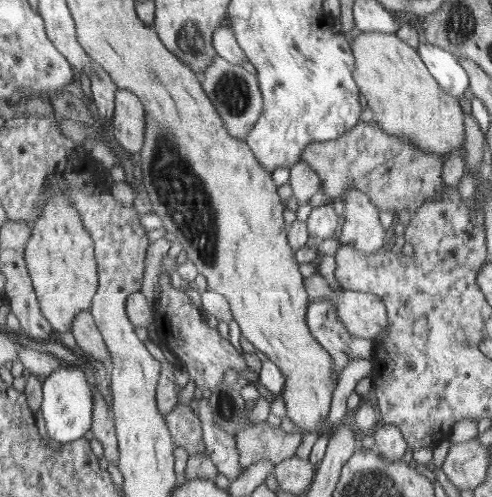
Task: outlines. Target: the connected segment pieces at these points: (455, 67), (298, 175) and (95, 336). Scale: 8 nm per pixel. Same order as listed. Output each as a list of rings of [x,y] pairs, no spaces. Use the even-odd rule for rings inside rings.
[[[420,43],[417,52],[426,68],[447,93],[459,98],[466,92],[469,87],[469,73],[452,53],[429,43]]]
[[[301,159],[291,167],[289,184],[299,205],[308,203],[310,198],[322,189],[320,175]]]
[[[90,310],[78,312],[73,320],[71,332],[77,342],[79,354],[83,355],[85,353],[90,359],[100,360],[109,367],[109,347],[105,344],[105,339],[101,335]]]

